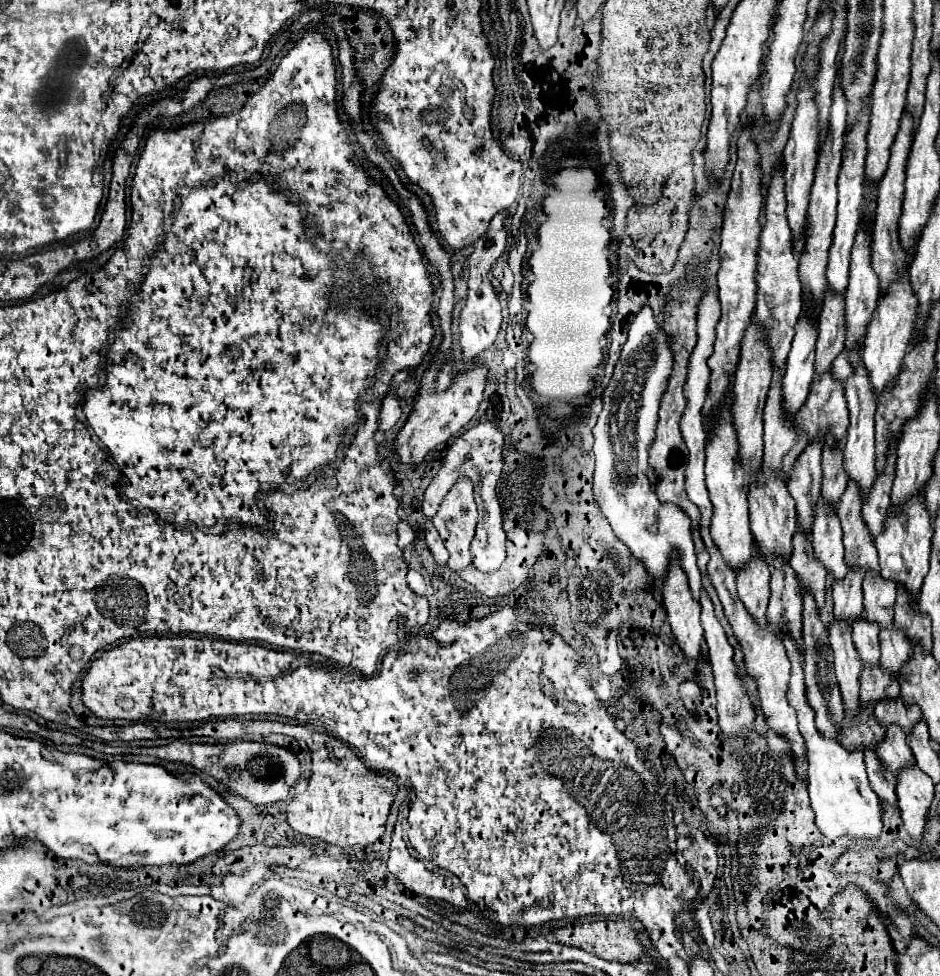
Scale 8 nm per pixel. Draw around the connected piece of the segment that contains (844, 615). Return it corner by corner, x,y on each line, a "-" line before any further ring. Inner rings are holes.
848,571
840,583
834,583
832,599
836,619
854,623
862,617
862,579
864,575
860,571

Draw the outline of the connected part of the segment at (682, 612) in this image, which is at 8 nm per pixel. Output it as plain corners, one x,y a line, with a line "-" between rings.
672,561
670,575
664,581
664,607
676,637
686,659
698,659
702,653
704,629
700,625
700,603
692,599
688,591
686,575
680,571
676,561

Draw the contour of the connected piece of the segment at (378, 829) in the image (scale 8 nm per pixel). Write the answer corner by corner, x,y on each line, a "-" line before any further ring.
269,720
214,721
206,723
206,731
202,727
202,735
232,741
240,739
246,733
278,731
297,740
303,739
312,753
312,777
308,789
302,795
296,795
286,807
286,819
290,827
300,835
318,837
338,847
356,847
356,845
374,843
384,833
384,823
388,819
390,805
398,793
396,782
370,771
346,745
338,743
338,739
332,739
330,735
316,733
301,725
278,721
272,723

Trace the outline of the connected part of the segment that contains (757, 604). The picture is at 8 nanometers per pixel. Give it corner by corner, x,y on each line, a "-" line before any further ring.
752,555
748,567
740,571
738,575
738,595
746,611
762,627
766,623
766,607
768,607
768,597
770,597
768,583
770,583
768,563
760,563
760,559

